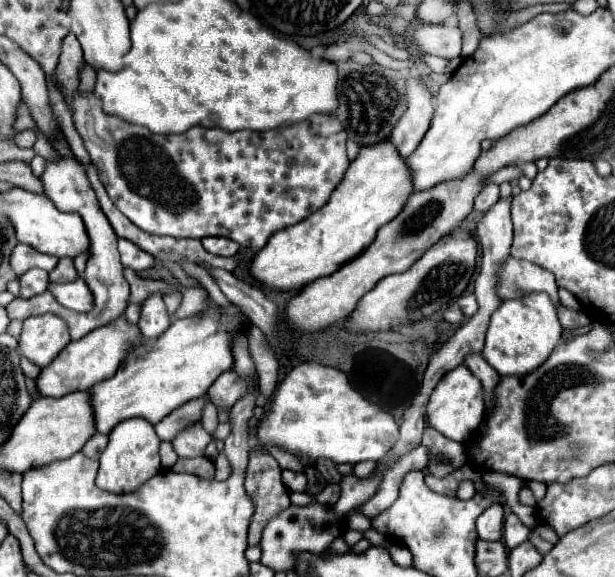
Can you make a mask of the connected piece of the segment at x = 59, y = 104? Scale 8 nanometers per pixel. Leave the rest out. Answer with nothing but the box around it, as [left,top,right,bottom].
[46,76,90,162]

